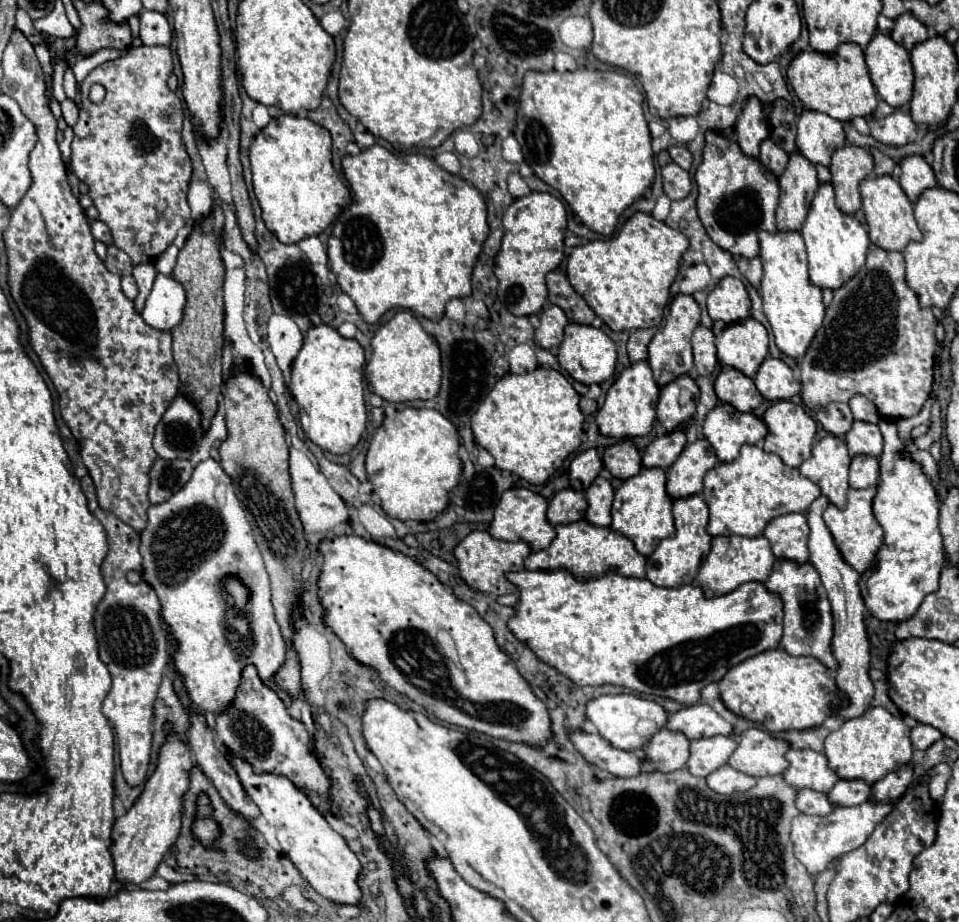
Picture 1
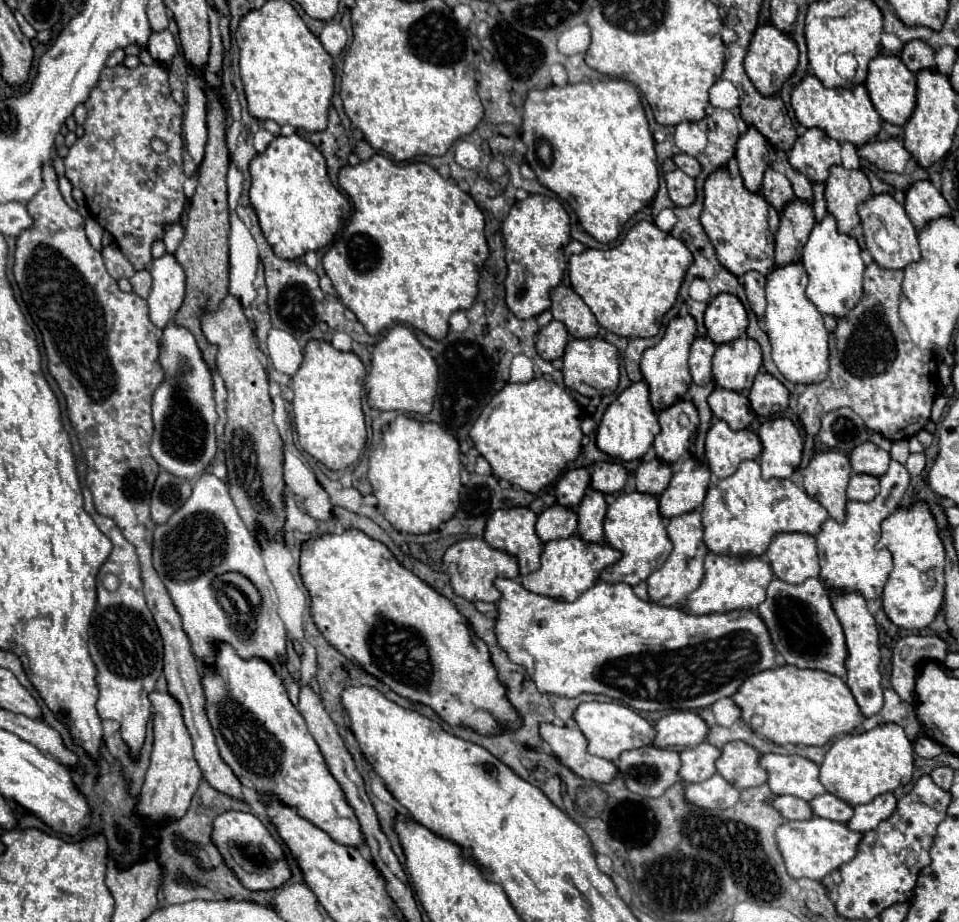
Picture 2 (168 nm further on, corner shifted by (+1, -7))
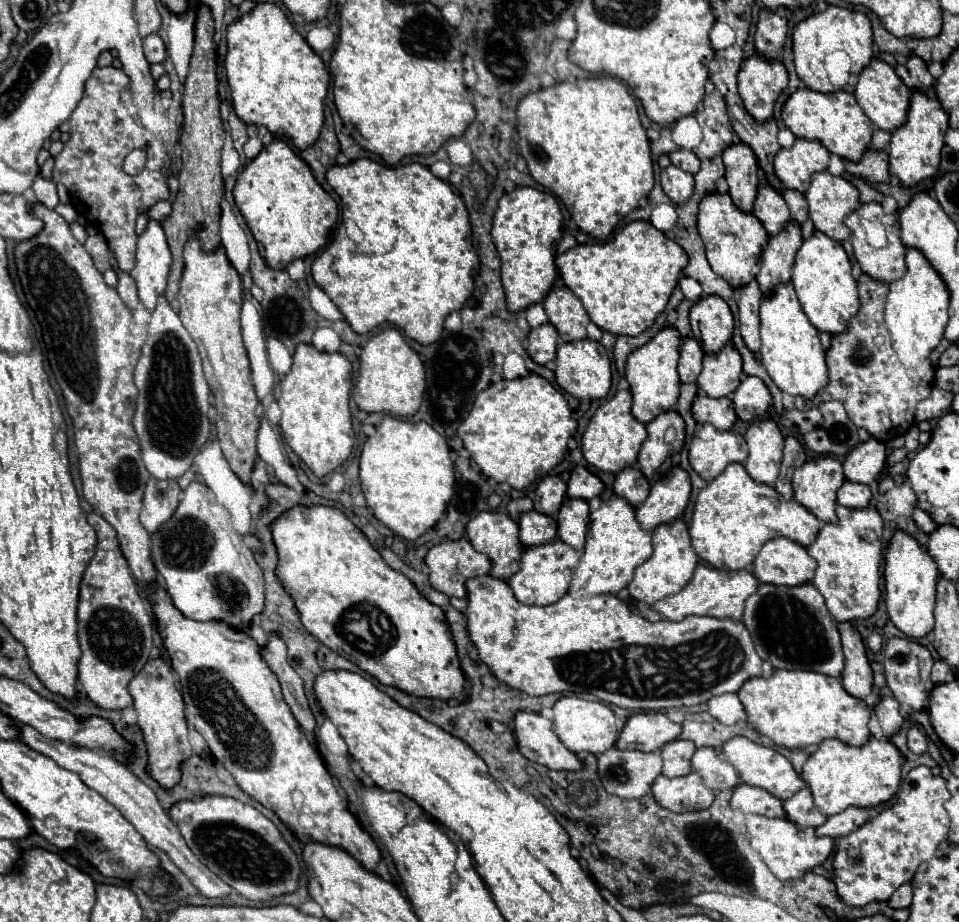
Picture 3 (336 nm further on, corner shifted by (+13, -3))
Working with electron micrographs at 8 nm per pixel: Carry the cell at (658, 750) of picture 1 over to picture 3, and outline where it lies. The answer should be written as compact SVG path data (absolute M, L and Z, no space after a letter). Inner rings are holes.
M611 748L599 756L597 764L599 778L609 794L619 798L643 798L661 774L663 760L659 752Z

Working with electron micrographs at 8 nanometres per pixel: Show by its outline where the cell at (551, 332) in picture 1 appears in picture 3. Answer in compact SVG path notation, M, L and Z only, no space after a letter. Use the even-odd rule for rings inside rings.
M547 322L537 328L533 328L527 336L527 354L537 362L537 364L547 364L555 358L559 334L557 330Z

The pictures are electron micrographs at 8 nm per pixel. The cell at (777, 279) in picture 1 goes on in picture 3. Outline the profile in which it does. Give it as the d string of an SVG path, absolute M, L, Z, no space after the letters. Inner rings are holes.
M791 282L777 284L771 294L763 296L761 308L761 362L771 380L791 396L803 396L811 400L827 384L827 366L819 332L803 312Z

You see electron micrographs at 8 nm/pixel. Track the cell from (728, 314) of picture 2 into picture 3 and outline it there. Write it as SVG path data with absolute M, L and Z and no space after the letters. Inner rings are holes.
M703 296L691 308L689 321L695 340L701 344L701 348L707 354L709 352L719 352L729 342L729 338L733 334L733 314L731 314L731 308L727 306L727 302L721 300L721 296Z

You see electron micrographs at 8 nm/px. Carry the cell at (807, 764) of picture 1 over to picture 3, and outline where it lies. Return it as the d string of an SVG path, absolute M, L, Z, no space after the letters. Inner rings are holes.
M737 736L729 742L723 744L723 748L719 750L719 756L725 758L727 762L731 762L735 766L735 770L739 772L741 780L749 786L759 786L759 788L765 788L769 790L773 796L781 798L781 800L787 800L789 796L797 794L801 788L807 788L805 780L801 778L801 774L795 772L793 764L779 752L775 752L773 748L767 748L767 746L761 746L761 744L755 744L751 742L749 738L743 738L743 736Z

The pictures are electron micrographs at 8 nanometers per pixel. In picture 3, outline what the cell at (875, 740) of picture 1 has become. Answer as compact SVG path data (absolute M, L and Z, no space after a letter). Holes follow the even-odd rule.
M837 738L823 740L803 766L803 780L807 782L817 808L833 816L847 806L873 808L887 802L901 784L902 754L889 740L869 738L863 746L849 746Z

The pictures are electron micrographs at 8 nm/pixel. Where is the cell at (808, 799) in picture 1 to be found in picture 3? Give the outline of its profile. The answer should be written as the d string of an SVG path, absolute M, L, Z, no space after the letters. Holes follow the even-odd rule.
M741 784L735 788L733 798L731 798L731 808L737 812L761 814L761 816L769 816L769 818L785 816L783 802L779 798L775 798L773 794L769 794L763 788L755 788L755 786L747 786L747 784Z

